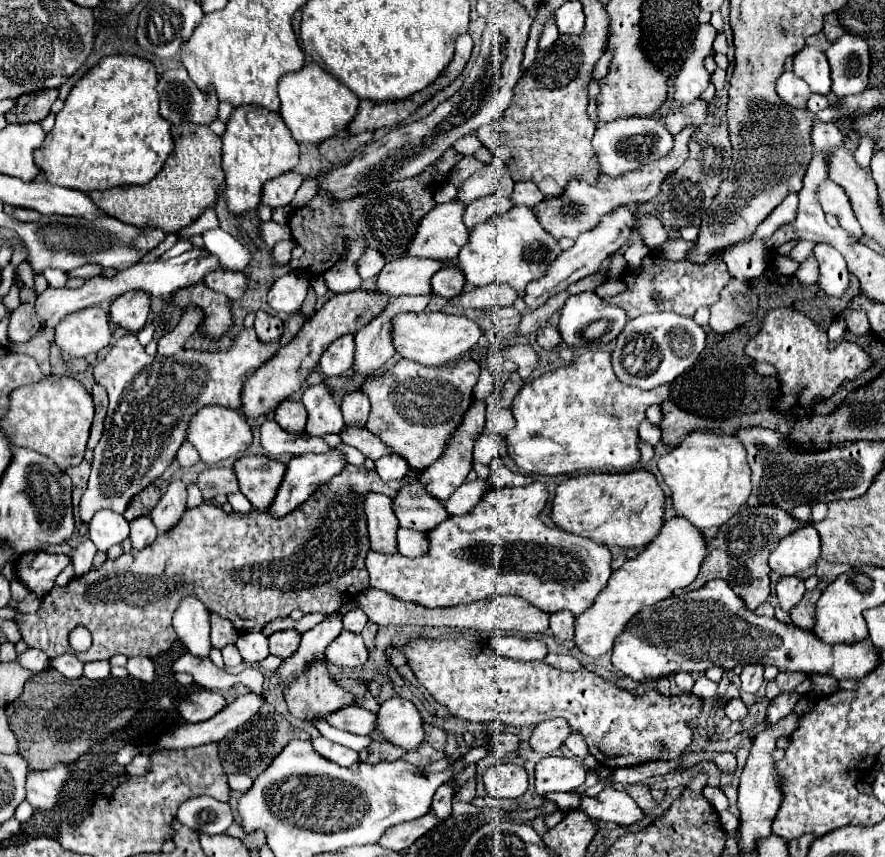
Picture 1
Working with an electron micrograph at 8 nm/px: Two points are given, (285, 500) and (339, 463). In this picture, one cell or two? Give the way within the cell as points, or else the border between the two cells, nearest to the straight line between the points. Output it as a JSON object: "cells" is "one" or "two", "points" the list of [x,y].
{"cells":"one","points":[[289,506],[302,485]]}

